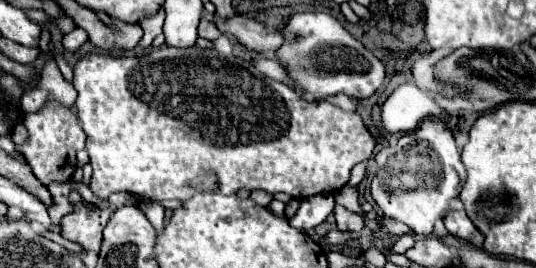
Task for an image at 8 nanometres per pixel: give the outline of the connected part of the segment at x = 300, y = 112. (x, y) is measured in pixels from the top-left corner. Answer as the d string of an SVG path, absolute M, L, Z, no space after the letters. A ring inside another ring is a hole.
M162 46L162 48L152 50L148 56L142 56L142 60L136 56L114 58L108 54L90 54L74 66L74 88L78 90L78 100L76 100L78 118L86 132L86 152L90 154L90 162L92 162L92 170L94 170L92 178L90 178L90 190L94 196L98 196L102 200L108 200L108 196L112 192L128 192L128 194L140 196L144 200L160 200L160 202L162 200L190 200L194 196L192 182L204 174L216 176L220 194L234 194L242 188L264 190L270 194L284 192L298 200L314 196L314 194L332 194L348 182L350 170L354 164L364 162L372 156L372 150L376 144L374 138L370 136L370 132L364 128L362 118L356 112L348 114L328 102L308 102L308 100L300 98L300 92L296 94L296 90L292 90L290 86L260 74L250 62L246 62L238 56L224 56L218 50L202 50L198 46L192 46L188 50L176 50L176 48Z

